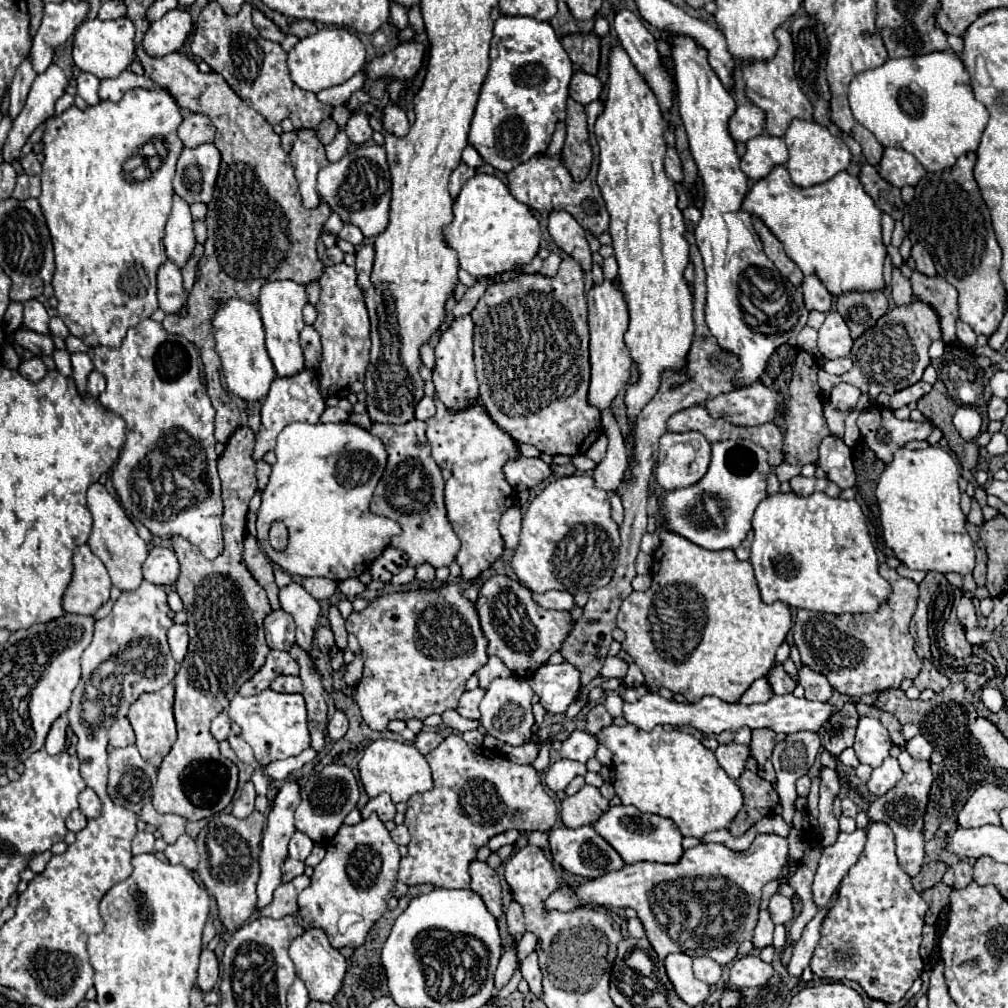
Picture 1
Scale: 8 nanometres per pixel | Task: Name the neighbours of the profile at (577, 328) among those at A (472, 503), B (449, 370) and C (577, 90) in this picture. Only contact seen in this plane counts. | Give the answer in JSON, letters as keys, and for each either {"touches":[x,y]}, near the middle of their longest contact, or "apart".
{"A":{"touches":[496,424]},"B":{"touches":[473,357]},"C":"apart"}

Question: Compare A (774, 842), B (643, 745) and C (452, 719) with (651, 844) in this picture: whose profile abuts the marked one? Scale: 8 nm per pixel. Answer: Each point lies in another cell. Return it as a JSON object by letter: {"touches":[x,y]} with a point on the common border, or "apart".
{"A":{"touches":[656,861]},"B":{"touches":[656,814]},"C":"apart"}

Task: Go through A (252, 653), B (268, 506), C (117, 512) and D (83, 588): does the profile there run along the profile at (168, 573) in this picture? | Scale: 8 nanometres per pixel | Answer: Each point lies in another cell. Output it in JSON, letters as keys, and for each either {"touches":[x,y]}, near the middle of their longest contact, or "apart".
{"A":{"touches":[178,563]},"B":"apart","C":{"touches":[143,562]},"D":"apart"}

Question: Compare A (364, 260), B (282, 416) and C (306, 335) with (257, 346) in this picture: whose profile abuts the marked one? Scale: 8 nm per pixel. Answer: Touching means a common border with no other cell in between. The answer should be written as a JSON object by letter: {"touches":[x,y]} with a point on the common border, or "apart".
{"A":"apart","B":{"touches":[269,387]},"C":"apart"}

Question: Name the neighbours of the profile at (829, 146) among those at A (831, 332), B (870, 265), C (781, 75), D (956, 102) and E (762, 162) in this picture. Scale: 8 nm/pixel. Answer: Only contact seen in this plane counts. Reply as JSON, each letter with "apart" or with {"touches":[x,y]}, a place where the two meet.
{"A":"apart","B":{"touches":[813,184]},"C":{"touches":[792,121]},"D":"apart","E":{"touches":[787,150]}}

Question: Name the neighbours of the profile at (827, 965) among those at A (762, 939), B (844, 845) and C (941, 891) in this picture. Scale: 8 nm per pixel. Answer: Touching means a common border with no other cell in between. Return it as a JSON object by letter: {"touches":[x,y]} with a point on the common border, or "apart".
{"A":"apart","B":{"touches":[854,865]},"C":{"touches":[927,907]}}

